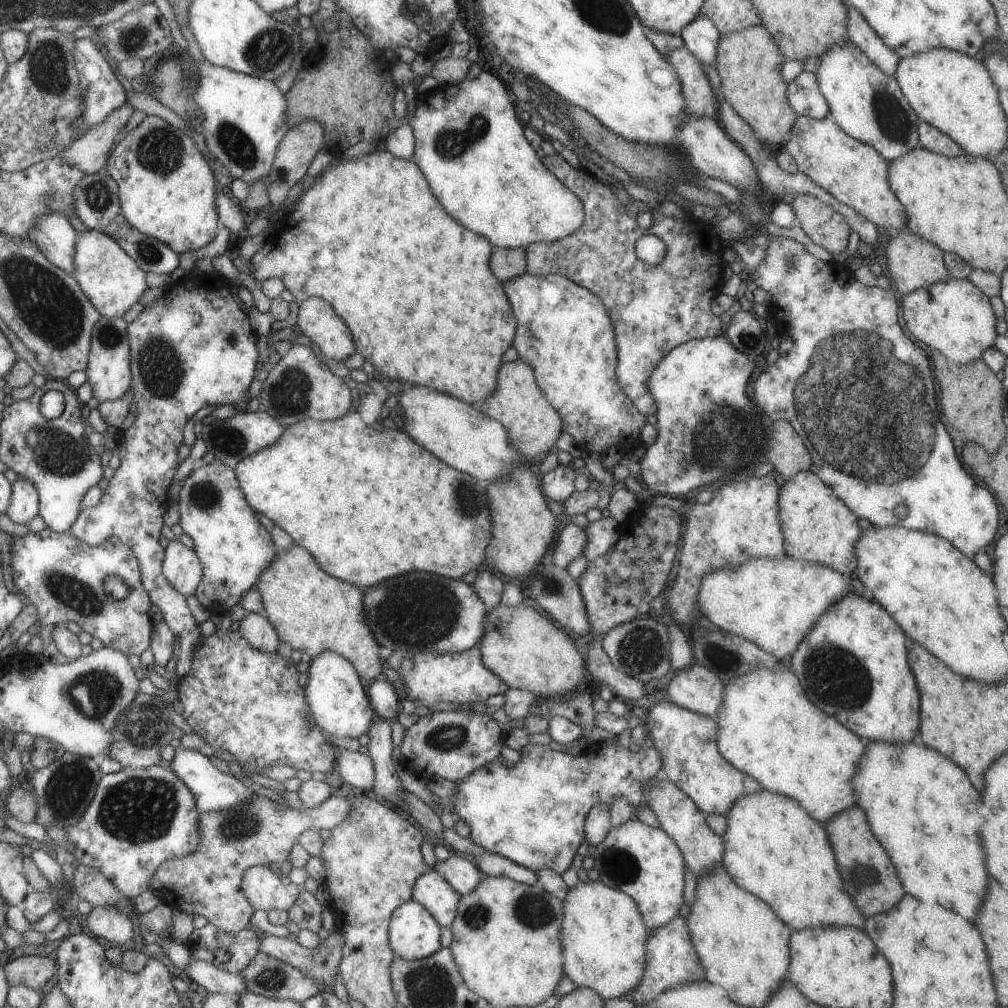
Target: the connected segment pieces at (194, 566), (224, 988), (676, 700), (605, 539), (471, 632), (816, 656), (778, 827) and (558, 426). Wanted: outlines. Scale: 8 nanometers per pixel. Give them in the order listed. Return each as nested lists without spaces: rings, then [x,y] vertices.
[[[175,540],[164,548],[162,573],[174,590],[186,598],[199,584],[202,568],[195,551]]]
[[[189,957],[188,964],[182,971],[191,981],[204,988],[207,993],[228,995],[229,998],[237,1000],[243,991],[247,991],[243,978],[239,974],[219,970],[195,957]]]
[[[695,662],[677,669],[665,698],[678,707],[713,717],[720,707],[723,683],[707,668]]]
[[[601,516],[600,519],[590,522],[582,529],[586,536],[582,555],[587,561],[607,552],[620,538],[619,524],[611,517]]]
[[[407,572],[405,576],[381,580],[381,584],[365,588],[362,607],[365,624],[378,645],[391,651],[399,650],[402,654],[458,653],[477,646],[484,636],[484,616],[487,610],[482,600],[473,592],[472,586],[459,579],[448,579],[427,572]]]
[[[847,593],[829,605],[816,618],[810,631],[797,643],[790,658],[790,670],[797,677],[809,702],[823,710],[827,716],[837,718],[839,724],[849,728],[853,734],[869,740],[887,742],[909,742],[919,724],[919,694],[911,670],[905,660],[905,636],[888,612],[873,600],[857,593]]]
[[[761,789],[759,792],[741,795],[723,816],[726,827],[724,834],[720,836],[723,843],[720,862],[739,888],[768,904],[769,908],[772,908],[773,912],[792,930],[817,925],[855,927],[863,930],[865,917],[856,906],[853,906],[853,902],[843,890],[833,850],[823,832],[823,824],[811,818],[796,800]]]
[[[523,362],[501,364],[497,372],[497,388],[493,396],[484,398],[477,407],[489,418],[496,420],[508,434],[512,450],[521,457],[531,459],[537,454],[550,452],[562,431],[562,422],[557,411],[545,400],[540,388],[536,385],[533,369]]]

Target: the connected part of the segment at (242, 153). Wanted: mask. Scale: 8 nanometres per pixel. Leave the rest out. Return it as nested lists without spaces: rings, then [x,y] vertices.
[[[205,59],[195,62],[198,83],[192,99],[202,114],[199,128],[208,152],[221,162],[231,178],[238,178],[248,184],[260,180],[266,186],[266,174],[270,171],[276,148],[289,128],[284,118],[286,111],[284,94],[279,92],[273,81],[215,66]]]

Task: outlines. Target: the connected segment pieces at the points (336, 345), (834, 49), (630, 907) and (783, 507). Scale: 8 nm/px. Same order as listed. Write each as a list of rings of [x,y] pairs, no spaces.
[[[309,297],[298,302],[295,326],[301,339],[315,342],[328,359],[341,362],[356,352],[350,330],[322,298]]]
[[[849,40],[826,48],[817,57],[813,74],[827,103],[829,115],[851,138],[868,144],[886,161],[921,147],[916,131],[919,118],[903,96],[894,75],[882,73]]]
[[[577,881],[567,889],[562,902],[560,943],[562,952],[562,974],[579,987],[596,992],[603,1000],[628,996],[640,983],[644,971],[644,942],[648,929],[641,920],[637,905],[627,894],[601,881]]]
[[[801,471],[793,475],[789,480],[784,480],[778,488],[777,497],[778,516],[780,529],[784,540],[784,553],[802,561],[811,561],[832,568],[840,575],[846,576],[854,572],[856,560],[852,553],[861,530],[857,526],[856,516],[838,499],[834,492],[817,478],[811,471]]]

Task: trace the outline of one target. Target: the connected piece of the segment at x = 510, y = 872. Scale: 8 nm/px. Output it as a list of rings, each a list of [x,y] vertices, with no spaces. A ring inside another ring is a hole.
[[[481,851],[481,854],[475,855],[474,858],[472,858],[472,861],[483,875],[490,877],[507,877],[519,884],[537,884],[536,874],[532,870],[515,864],[498,854]]]

